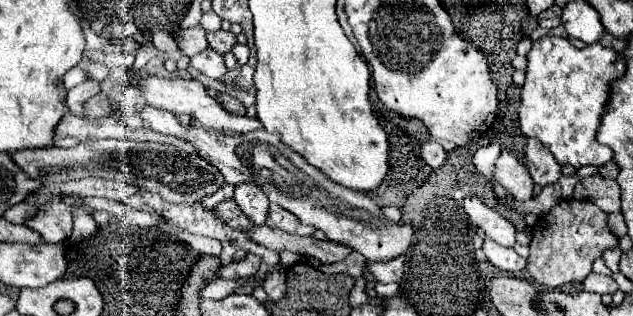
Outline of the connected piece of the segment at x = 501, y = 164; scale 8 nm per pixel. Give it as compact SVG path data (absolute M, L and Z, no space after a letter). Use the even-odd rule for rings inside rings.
M502 150L502 154L496 160L496 172L494 172L496 182L506 190L506 194L512 200L518 202L526 202L532 198L532 188L534 182L526 170L526 166L522 166L514 154L510 154L508 150Z

